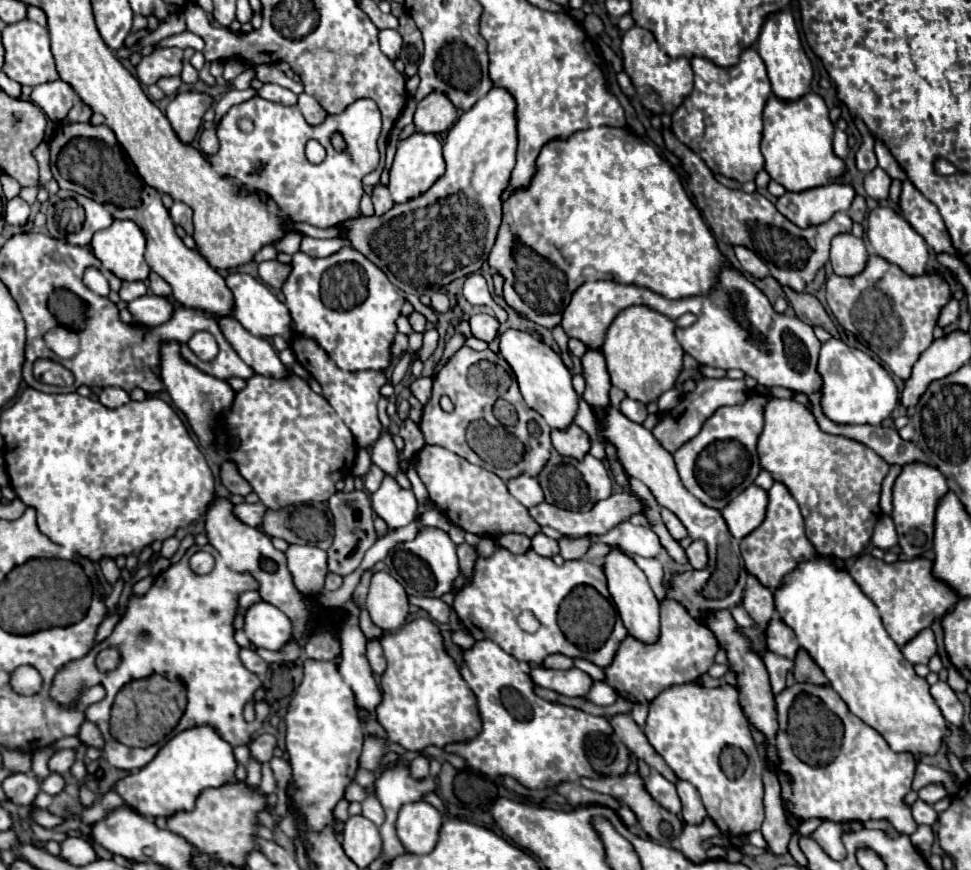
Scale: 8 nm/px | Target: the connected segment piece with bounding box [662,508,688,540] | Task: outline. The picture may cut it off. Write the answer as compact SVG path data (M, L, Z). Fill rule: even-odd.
M662 508L662 520L664 520L668 532L670 532L676 540L682 540L682 538L688 536L688 530L684 528L684 524L682 524L668 508Z

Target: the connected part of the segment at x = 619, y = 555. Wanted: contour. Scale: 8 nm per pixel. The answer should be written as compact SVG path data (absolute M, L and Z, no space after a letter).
M614 548L606 558L604 558L604 574L608 578L608 590L612 594L612 600L618 608L618 614L628 630L628 634L642 644L654 644L660 636L660 604L644 576L644 572L634 564L630 556Z

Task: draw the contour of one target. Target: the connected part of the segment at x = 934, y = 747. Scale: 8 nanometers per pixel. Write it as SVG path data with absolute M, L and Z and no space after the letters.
M822 556L802 562L774 592L774 602L776 612L794 630L800 646L806 648L824 670L830 686L894 752L928 756L940 750L950 730L938 704L930 696L928 682L920 678L914 666L902 656L900 646L884 630L878 608L864 596L846 570L836 570L836 566Z

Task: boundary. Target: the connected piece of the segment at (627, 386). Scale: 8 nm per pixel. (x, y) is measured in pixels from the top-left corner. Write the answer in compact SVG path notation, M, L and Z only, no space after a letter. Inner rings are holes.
M630 306L622 310L610 324L602 348L612 386L620 388L628 398L644 404L656 402L666 390L674 388L684 356L684 350L674 336L674 328L676 324L670 318L646 306Z

